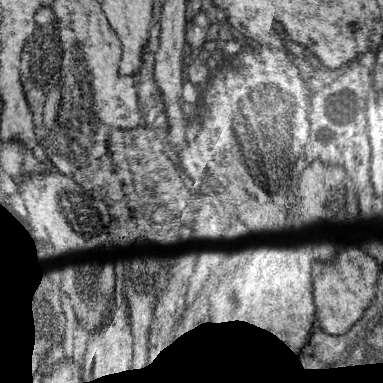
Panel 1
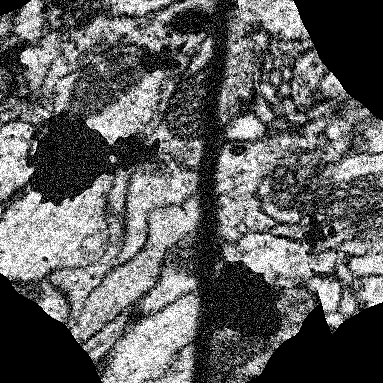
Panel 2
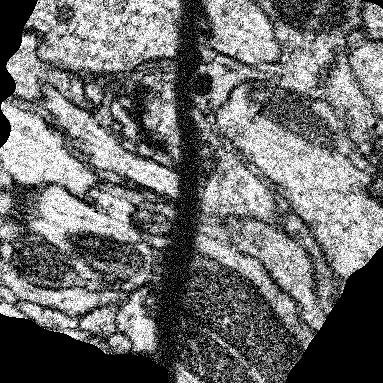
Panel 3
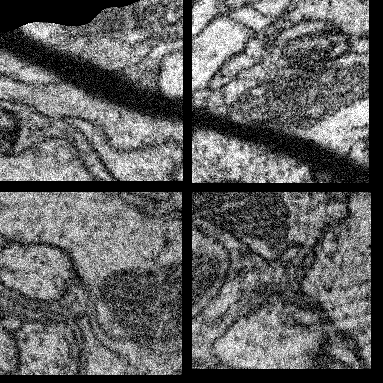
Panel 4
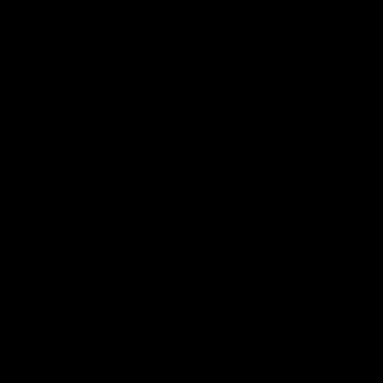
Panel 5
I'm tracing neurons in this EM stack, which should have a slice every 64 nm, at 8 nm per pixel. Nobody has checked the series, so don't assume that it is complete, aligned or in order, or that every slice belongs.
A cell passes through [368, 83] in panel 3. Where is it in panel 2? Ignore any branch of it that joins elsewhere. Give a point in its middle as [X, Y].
[33, 60]

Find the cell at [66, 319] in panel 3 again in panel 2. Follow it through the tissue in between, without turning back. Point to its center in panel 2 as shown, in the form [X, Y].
[376, 292]

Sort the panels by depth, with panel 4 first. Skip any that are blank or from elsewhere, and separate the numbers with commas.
4, 2, 1, 3

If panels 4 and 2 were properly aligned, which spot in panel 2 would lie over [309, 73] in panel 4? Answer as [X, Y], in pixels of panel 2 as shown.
[369, 205]

